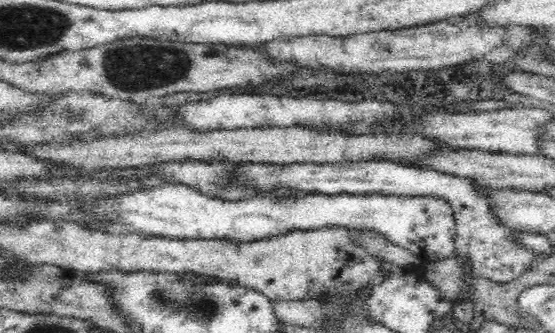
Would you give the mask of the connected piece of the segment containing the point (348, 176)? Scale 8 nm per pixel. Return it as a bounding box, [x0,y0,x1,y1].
[218,161,539,283]

